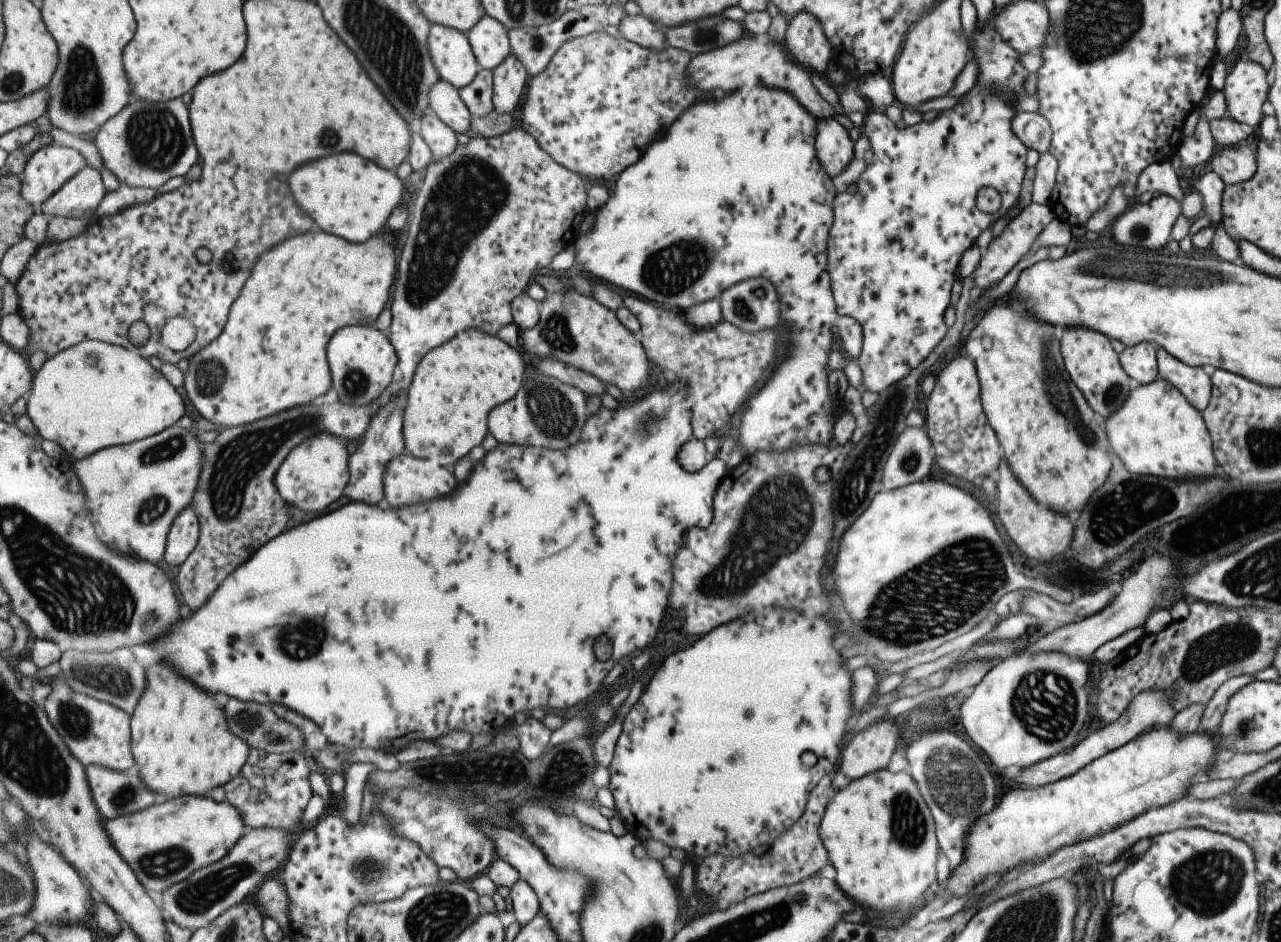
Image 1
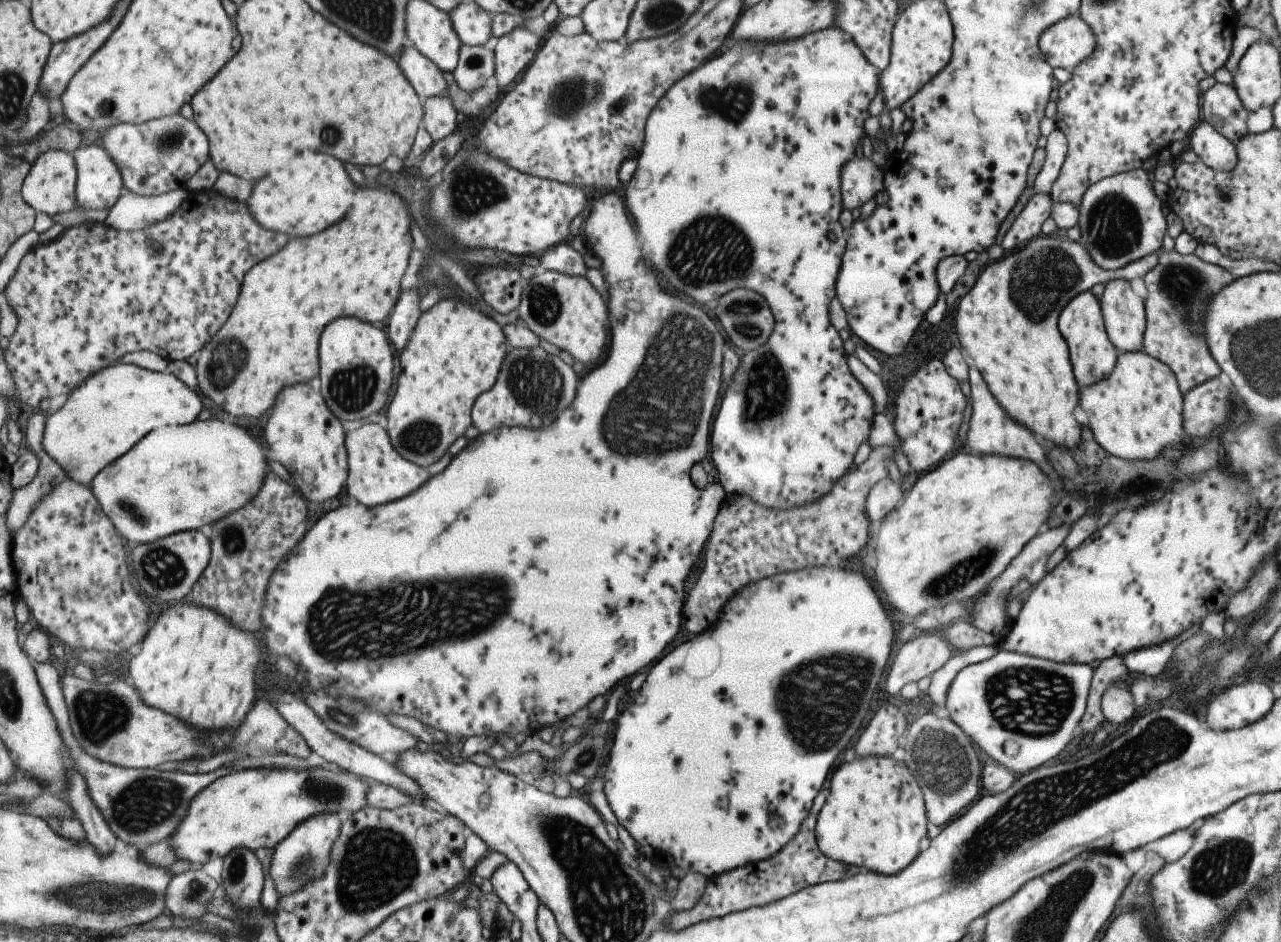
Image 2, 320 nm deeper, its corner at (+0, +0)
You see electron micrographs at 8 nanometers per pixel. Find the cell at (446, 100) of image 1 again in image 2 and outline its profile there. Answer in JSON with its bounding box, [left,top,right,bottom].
[399,42,448,100]

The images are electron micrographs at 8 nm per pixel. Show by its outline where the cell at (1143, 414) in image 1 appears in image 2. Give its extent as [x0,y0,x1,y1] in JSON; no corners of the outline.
[1077,350,1183,459]

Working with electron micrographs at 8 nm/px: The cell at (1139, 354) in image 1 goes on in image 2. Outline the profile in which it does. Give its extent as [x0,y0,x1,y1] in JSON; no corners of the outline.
[1099,280,1145,352]

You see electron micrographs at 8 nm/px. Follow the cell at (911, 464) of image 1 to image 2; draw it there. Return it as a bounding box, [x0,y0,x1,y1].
[865,478,903,522]

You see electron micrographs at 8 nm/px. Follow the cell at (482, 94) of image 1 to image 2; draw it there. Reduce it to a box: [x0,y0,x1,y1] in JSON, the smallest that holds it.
[453,44,496,92]

